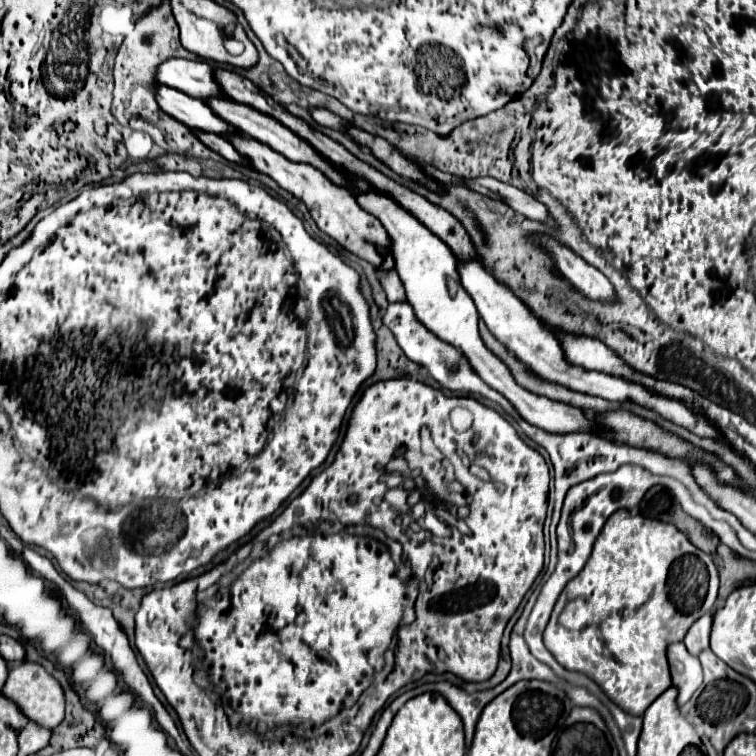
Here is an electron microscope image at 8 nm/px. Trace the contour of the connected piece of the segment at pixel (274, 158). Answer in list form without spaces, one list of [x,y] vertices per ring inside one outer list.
[[[233,134],[233,138],[229,138],[229,142],[233,142],[233,146],[237,146],[237,150],[241,150],[241,154],[245,154],[251,160],[251,166],[255,170],[271,176],[283,190],[297,196],[307,206],[307,210],[309,210],[311,218],[315,220],[315,224],[319,226],[319,230],[323,230],[333,240],[337,240],[343,248],[357,254],[359,258],[371,262],[373,266],[381,264],[381,254],[375,250],[375,246],[379,244],[379,246],[389,248],[385,228],[381,226],[381,222],[377,218],[373,218],[373,214],[361,210],[361,206],[357,206],[355,198],[343,186],[333,184],[315,166],[305,164],[305,162],[291,162],[285,156],[277,154],[273,148],[265,146],[263,142],[257,142],[255,138],[249,138],[243,134]]]

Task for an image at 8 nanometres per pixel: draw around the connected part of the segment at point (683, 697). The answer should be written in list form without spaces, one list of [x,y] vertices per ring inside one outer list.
[[[677,642],[667,648],[667,662],[673,688],[677,688],[677,704],[683,706],[703,682],[699,658],[689,656],[683,642]]]

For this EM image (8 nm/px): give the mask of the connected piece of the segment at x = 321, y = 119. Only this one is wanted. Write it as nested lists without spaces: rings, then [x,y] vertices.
[[[321,108],[311,110],[311,114],[313,114],[313,118],[315,118],[315,122],[317,122],[317,124],[321,124],[321,126],[329,126],[329,128],[335,128],[335,130],[339,130],[341,134],[345,134],[345,132],[341,130],[341,126],[349,126],[349,122],[347,122],[347,120],[339,118],[339,116],[337,116],[337,114],[333,114],[333,112],[321,110]]]

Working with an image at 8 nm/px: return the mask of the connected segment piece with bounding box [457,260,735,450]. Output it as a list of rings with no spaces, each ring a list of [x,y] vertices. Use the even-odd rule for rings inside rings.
[[[459,260],[457,262],[457,272],[459,272],[459,278],[461,278],[461,286],[465,288],[465,292],[473,298],[475,306],[477,306],[477,312],[481,316],[481,320],[487,324],[489,332],[501,342],[505,344],[505,348],[513,354],[517,354],[517,358],[527,366],[531,368],[535,374],[539,374],[543,380],[547,382],[553,382],[553,384],[559,384],[559,386],[565,386],[569,390],[575,390],[575,392],[583,392],[583,394],[591,394],[591,396],[599,396],[599,398],[605,398],[605,400],[611,400],[611,402],[623,402],[623,400],[631,400],[643,408],[649,408],[653,412],[657,412],[661,418],[677,424],[677,426],[683,426],[687,428],[689,432],[701,436],[701,438],[711,438],[711,440],[717,440],[721,444],[727,444],[731,450],[735,450],[723,436],[721,428],[707,420],[705,414],[695,414],[695,410],[689,410],[689,406],[685,406],[683,400],[679,398],[665,398],[663,394],[657,394],[655,398],[655,392],[647,390],[645,386],[641,388],[637,382],[627,382],[623,378],[617,378],[617,376],[611,376],[611,374],[603,374],[603,372],[593,372],[593,370],[585,370],[581,366],[575,366],[575,364],[569,364],[565,360],[565,352],[559,344],[559,340],[555,338],[555,334],[551,334],[549,328],[545,328],[535,316],[533,312],[509,290],[505,290],[505,286],[501,286],[477,260]]]

